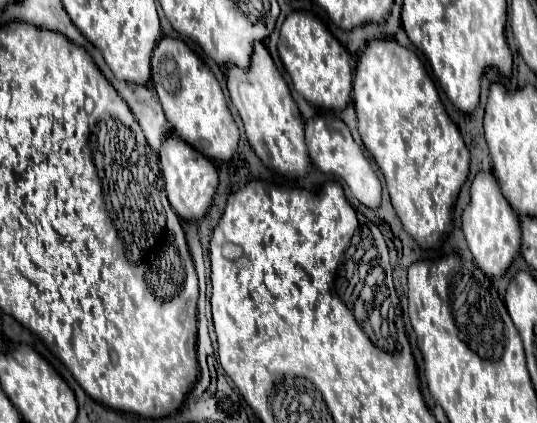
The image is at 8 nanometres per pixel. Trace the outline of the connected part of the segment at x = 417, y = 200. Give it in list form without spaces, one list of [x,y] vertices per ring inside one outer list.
[[[374,39],[366,45],[366,49],[362,51],[356,63],[352,99],[358,115],[358,131],[362,143],[370,151],[370,155],[374,157],[386,179],[392,205],[404,229],[424,249],[440,245],[444,235],[448,235],[452,229],[452,205],[460,187],[468,177],[470,153],[462,141],[458,127],[446,115],[436,85],[430,79],[424,63],[418,59],[414,51],[402,47],[396,39]]]

